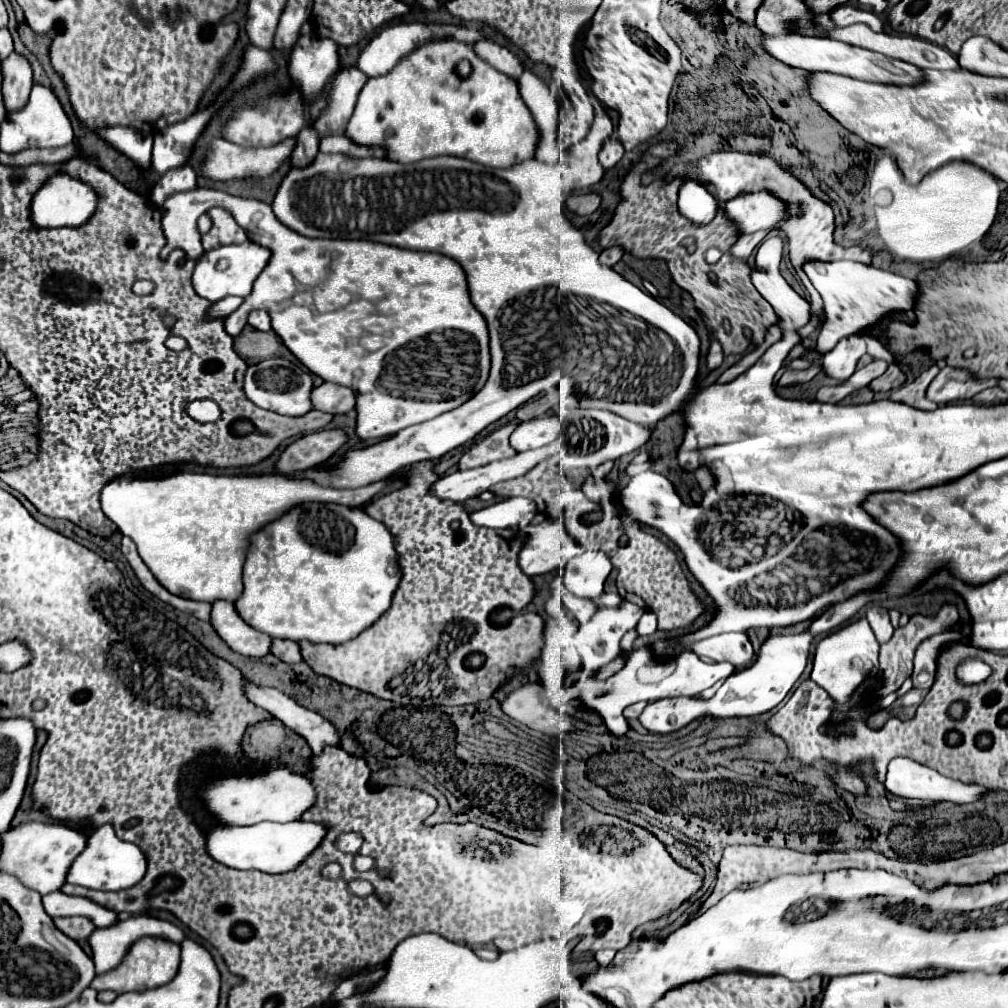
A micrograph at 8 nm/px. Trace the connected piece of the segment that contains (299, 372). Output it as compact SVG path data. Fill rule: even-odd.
M270 358L270 360L262 360L260 364L248 366L246 378L244 378L244 392L256 406L264 410L272 410L276 414L296 418L314 410L312 400L310 400L310 394L312 394L310 372L304 366L292 364L284 358Z

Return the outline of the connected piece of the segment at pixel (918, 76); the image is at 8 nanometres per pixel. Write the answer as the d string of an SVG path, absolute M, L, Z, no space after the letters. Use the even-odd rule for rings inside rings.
M782 34L782 36L762 36L762 48L776 60L794 66L794 68L802 68L808 72L816 72L816 70L824 70L824 72L832 72L832 74L842 74L842 76L850 76L850 78L858 78L858 80L866 80L866 82L884 82L884 84L918 84L922 80L922 70L904 62L904 60L896 60L872 50L864 50L846 42L838 42L838 40L830 40L830 38L808 38L808 36L800 36L800 34Z

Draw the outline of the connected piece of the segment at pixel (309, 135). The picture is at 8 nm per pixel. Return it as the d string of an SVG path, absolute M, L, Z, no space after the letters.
M312 126L304 128L304 132L300 132L298 144L292 152L292 166L294 168L306 168L314 162L318 154L318 136L316 132L312 132Z

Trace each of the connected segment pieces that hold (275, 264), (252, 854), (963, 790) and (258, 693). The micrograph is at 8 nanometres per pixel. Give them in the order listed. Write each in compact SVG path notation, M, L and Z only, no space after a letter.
M208 188L170 194L164 200L162 228L167 243L160 252L160 258L165 260L174 248L182 248L190 258L198 260L200 234L196 230L196 220L214 206L224 206L234 212L232 216L246 230L248 238L272 250L272 260L258 276L252 296L248 296L242 306L268 310L274 332L310 372L326 382L356 390L356 434L362 440L382 440L412 424L436 418L438 414L458 408L484 386L490 370L488 328L482 314L478 314L470 302L466 274L456 260L442 254L404 250L366 240L312 240L292 232L272 218L270 206L264 202Z
M262 822L258 826L244 828L216 828L206 838L208 854L230 868L236 870L260 870L266 874L286 874L296 870L324 840L328 828L316 822L300 822L300 824L274 824Z
M894 758L888 764L888 774L886 774L886 782L884 782L886 790L894 796L902 796L902 798L916 798L916 800L928 800L928 802L954 802L954 804L972 804L972 802L980 802L986 798L986 794L990 792L988 788L980 786L980 784L964 784L960 780L952 780L946 778L942 774L938 774L936 770L922 766L910 758Z
M246 682L246 684L244 684L244 692L246 692L246 698L248 698L252 704L256 704L256 706L264 708L264 710L266 710L266 712L270 712L274 718L282 720L282 722L284 722L284 726L288 726L288 728L292 728L296 734L304 736L304 738L306 738L306 742L310 744L310 748L312 748L312 754L314 754L314 756L320 756L320 754L324 752L324 748L340 746L342 738L340 738L338 730L336 730L336 728L334 728L328 720L324 720L320 714L316 714L316 712L312 712L312 710L308 710L308 708L304 708L304 706L296 704L290 696L286 696L286 694L284 694L284 692L280 692L278 688L256 686L256 684Z

